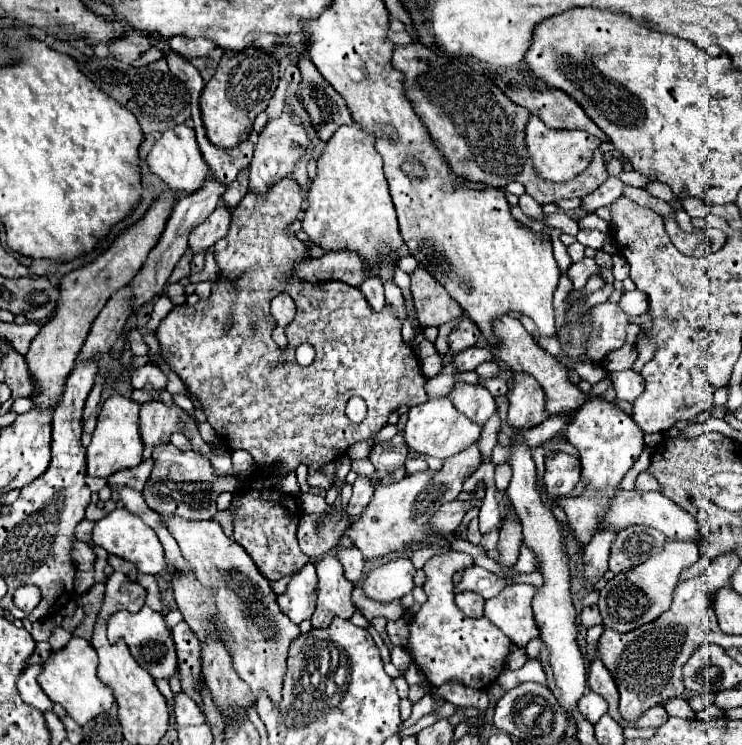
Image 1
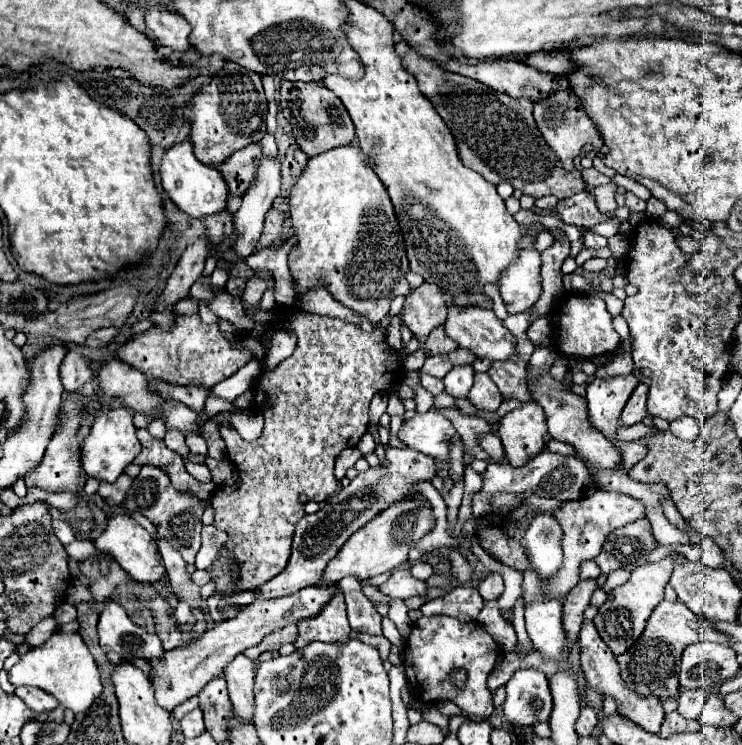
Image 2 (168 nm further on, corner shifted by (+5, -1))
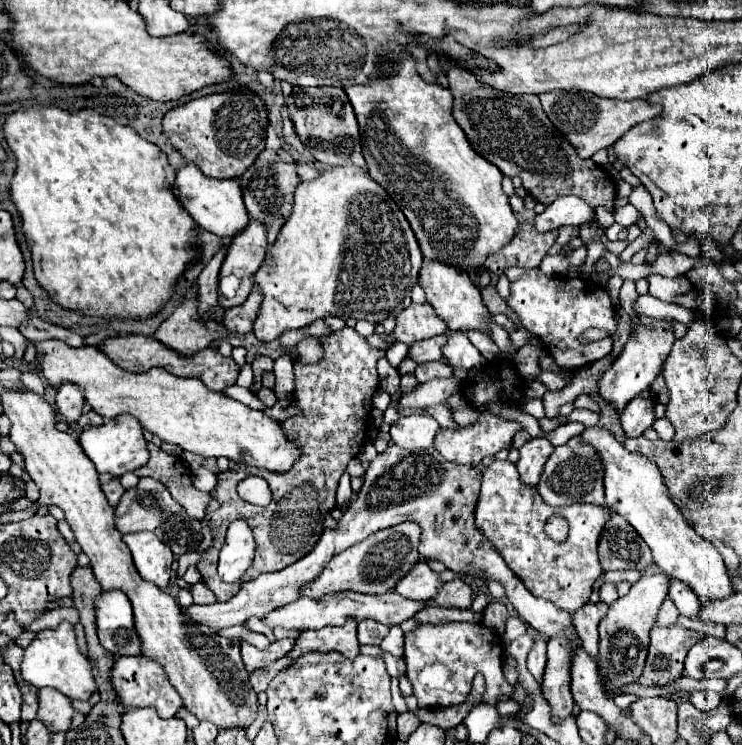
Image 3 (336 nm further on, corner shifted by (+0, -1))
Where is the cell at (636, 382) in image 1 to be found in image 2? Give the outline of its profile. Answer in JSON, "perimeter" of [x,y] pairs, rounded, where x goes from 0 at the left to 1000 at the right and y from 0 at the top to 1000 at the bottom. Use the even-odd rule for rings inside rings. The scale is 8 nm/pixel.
{"perimeter":[[[860,515],[857,523],[852,526],[849,537],[844,540],[841,550],[838,550],[838,569],[844,572],[852,572],[852,569],[860,569],[868,564],[868,558],[873,556],[871,553],[871,534],[873,534],[873,518],[871,515]]]}

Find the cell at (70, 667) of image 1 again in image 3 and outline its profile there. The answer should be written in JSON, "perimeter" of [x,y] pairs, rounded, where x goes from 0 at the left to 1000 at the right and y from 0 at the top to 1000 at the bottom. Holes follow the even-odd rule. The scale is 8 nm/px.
{"perimeter":[[[82,835],[74,846],[50,848],[50,856],[39,864],[39,870],[34,870],[31,889],[28,889],[28,910],[31,915],[50,921],[50,923],[69,921],[96,940],[120,940],[131,926],[125,891],[106,872],[98,838],[93,835]]]}

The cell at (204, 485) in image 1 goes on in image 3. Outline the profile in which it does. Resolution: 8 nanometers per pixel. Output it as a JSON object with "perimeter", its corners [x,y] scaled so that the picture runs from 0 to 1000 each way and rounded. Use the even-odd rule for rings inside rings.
{"perimeter":[[[190,642],[182,655],[174,655],[166,663],[163,674],[155,682],[155,703],[163,717],[190,711],[206,714],[217,728],[222,728],[233,738],[236,746],[268,738],[274,725],[271,701],[265,701],[265,695],[255,695],[249,682],[239,671],[233,671],[225,655],[217,652],[217,647],[212,647],[209,642]]]}

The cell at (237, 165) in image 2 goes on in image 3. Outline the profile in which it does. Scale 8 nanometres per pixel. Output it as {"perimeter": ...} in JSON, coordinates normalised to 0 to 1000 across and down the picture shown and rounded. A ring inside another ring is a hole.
{"perimeter":[[[376,199],[376,201],[354,201],[346,209],[346,215],[341,217],[341,223],[336,223],[336,228],[319,242],[322,242],[325,255],[327,255],[327,268],[330,268],[333,285],[341,293],[349,293],[352,298],[360,301],[360,319],[368,328],[373,322],[376,309],[381,306],[381,301],[392,290],[395,258],[398,258],[400,247],[406,244],[403,236],[398,234],[395,212],[381,199]]]}

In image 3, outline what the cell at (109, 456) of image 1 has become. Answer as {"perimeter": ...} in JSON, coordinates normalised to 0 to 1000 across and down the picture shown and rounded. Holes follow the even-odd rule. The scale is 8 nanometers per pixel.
{"perimeter":[[[174,556],[155,558],[152,564],[144,564],[139,572],[117,574],[106,585],[106,596],[109,596],[112,607],[117,609],[117,615],[125,617],[133,636],[144,634],[152,639],[166,639],[168,634],[179,634],[201,617],[201,604],[198,604],[195,588],[193,588],[193,574],[185,566],[185,561],[179,561]]]}

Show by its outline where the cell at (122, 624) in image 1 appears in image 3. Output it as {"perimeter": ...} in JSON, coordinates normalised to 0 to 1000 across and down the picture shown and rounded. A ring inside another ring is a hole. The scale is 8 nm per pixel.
{"perimeter":[[[163,792],[136,795],[131,803],[131,851],[136,867],[155,881],[190,878],[190,859],[179,838],[177,808]]]}

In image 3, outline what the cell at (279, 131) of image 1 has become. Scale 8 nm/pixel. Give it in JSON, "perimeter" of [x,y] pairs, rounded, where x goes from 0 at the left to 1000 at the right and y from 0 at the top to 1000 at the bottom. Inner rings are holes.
{"perimeter":[[[338,293],[336,301],[311,322],[303,352],[298,357],[298,370],[317,368],[325,376],[325,384],[314,400],[295,397],[295,408],[301,413],[314,413],[330,405],[341,387],[341,368],[349,362],[360,333],[360,303]]]}

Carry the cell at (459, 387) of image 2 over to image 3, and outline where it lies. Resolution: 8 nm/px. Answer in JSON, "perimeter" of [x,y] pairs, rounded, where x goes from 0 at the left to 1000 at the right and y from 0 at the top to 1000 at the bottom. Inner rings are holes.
{"perimeter":[[[627,446],[605,448],[597,472],[600,472],[602,486],[611,494],[637,497],[637,494],[648,494],[654,489],[654,481],[643,472],[643,467],[635,464],[635,459],[632,459],[632,454],[629,454]]]}

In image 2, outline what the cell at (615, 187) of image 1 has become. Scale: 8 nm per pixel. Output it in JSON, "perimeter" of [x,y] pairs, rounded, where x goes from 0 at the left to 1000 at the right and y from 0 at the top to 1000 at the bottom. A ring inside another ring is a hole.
{"perimeter":[[[792,255],[774,260],[768,266],[752,268],[747,285],[760,301],[774,301],[774,303],[787,303],[787,306],[795,306],[814,295],[814,287],[806,285],[803,268]]]}

